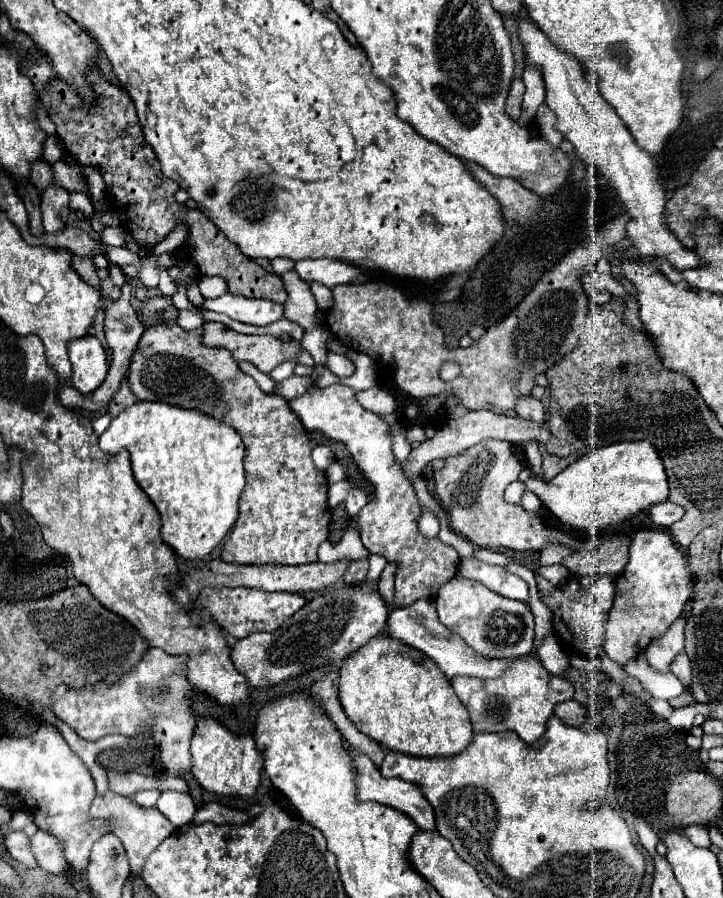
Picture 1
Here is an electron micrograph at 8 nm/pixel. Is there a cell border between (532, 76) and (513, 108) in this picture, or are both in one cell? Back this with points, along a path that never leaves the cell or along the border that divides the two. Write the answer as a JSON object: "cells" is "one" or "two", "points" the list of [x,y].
{"cells":"two","points":[[518,121],[522,113],[522,102],[525,94],[525,84],[521,78]]}

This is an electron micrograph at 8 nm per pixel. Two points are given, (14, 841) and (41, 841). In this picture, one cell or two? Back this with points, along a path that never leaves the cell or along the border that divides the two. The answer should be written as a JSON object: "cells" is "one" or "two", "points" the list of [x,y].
{"cells":"two","points":[[29,837],[29,845],[32,854],[36,857],[38,868]]}

